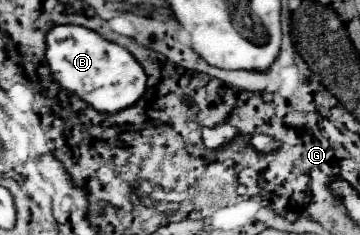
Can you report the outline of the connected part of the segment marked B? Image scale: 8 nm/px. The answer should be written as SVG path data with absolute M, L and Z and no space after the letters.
M52 26L46 32L46 62L62 90L66 90L70 96L78 96L82 102L102 114L126 110L146 94L146 72L138 60L126 48L108 42L84 26Z

